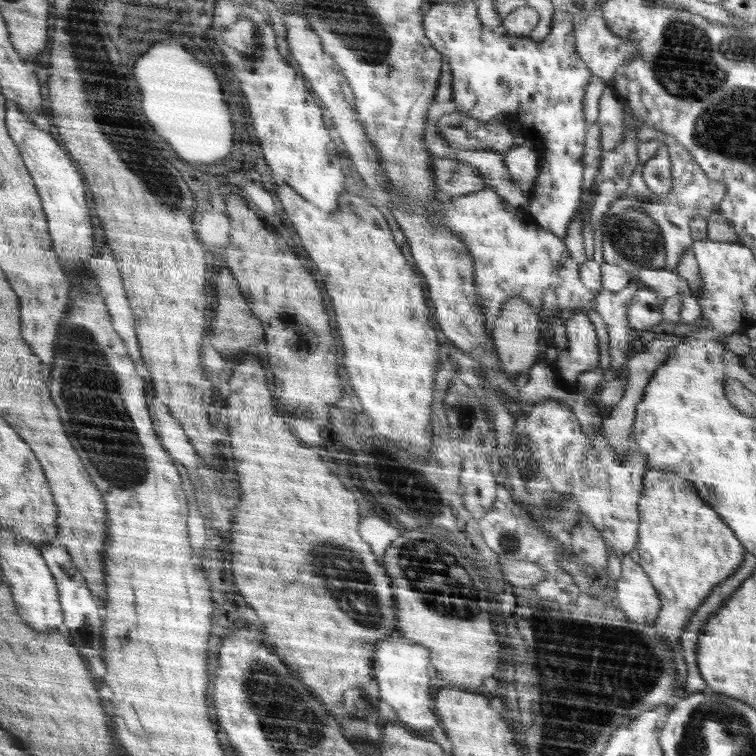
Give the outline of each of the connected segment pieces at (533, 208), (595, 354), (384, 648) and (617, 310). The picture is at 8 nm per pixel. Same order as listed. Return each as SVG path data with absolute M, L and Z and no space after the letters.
M441 2L436 3L435 7L432 7L430 12L424 14L423 26L426 34L426 38L432 41L433 47L442 54L444 62L449 63L450 69L452 69L452 89L454 89L454 96L452 102L457 105L459 112L462 114L468 114L474 119L480 121L492 121L498 114L506 114L515 118L520 124L530 128L532 134L532 141L537 144L540 149L538 151L539 158L539 173L534 180L534 188L531 191L529 197L529 210L528 212L535 217L536 222L540 226L548 229L548 231L555 233L556 236L563 237L566 235L566 227L568 223L572 221L577 210L582 204L582 182L584 182L584 146L586 146L586 132L590 130L590 127L586 126L586 120L584 120L583 99L586 96L586 86L590 82L590 76L594 76L590 72L588 65L580 58L578 51L576 51L576 39L574 34L575 17L569 12L554 10L552 15L552 23L550 23L550 32L539 42L532 40L530 36L516 36L509 33L507 29L501 24L499 27L489 29L480 24L478 16L478 4L474 2L464 2L464 4L456 4L456 2Z
M582 310L568 314L564 326L568 348L561 350L555 365L562 380L572 385L576 383L578 375L599 366L598 334Z
M388 638L380 642L376 662L376 678L380 680L380 692L384 692L382 700L394 708L408 728L418 730L418 734L430 734L428 730L438 726L438 716L434 714L434 702L430 696L430 650L420 644L404 644L400 638Z
M631 280L620 291L612 292L607 289L600 289L599 296L594 300L596 313L608 326L610 338L611 364L608 368L608 377L622 378L614 373L619 371L626 360L628 350L637 350L636 342L630 339L630 322L628 322L628 307L631 300L634 300L637 292L640 292L638 283Z

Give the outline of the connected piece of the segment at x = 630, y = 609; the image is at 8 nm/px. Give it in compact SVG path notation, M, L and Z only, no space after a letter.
M630 555L621 559L621 576L616 581L615 604L637 624L653 625L659 618L661 602L650 577Z

